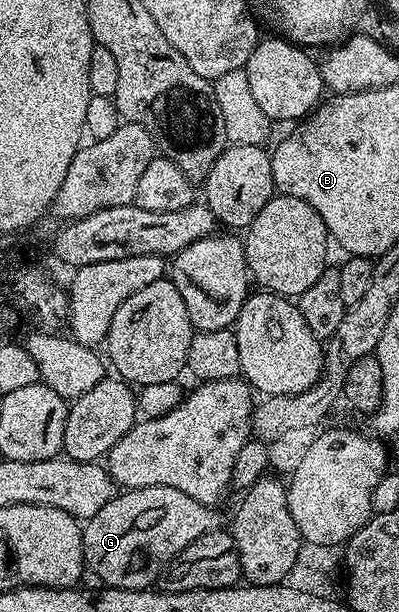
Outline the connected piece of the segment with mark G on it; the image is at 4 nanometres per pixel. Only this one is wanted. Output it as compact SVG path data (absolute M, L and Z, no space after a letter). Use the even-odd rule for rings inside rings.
M134 487L132 489L122 490L120 493L114 494L111 501L107 501L107 505L103 505L103 509L99 509L99 513L95 513L95 517L84 520L83 530L81 533L81 544L83 545L83 553L85 554L85 565L88 570L99 573L102 584L105 587L118 587L124 591L143 591L152 588L156 584L157 576L161 574L161 570L175 558L180 551L187 549L187 545L191 545L191 541L199 541L199 537L203 537L212 531L222 530L220 510L203 505L199 501L195 501L195 497L187 497L187 493L183 493L179 489L171 489L170 487Z

